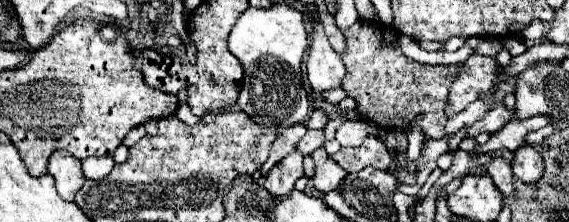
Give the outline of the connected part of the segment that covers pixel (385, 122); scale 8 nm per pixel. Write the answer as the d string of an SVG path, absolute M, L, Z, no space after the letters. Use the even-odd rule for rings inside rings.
M357 20L343 34L347 48L341 56L347 74L341 80L341 88L357 102L359 118L383 130L409 130L421 118L419 126L427 138L443 138L447 122L443 110L449 86L457 78L457 72L461 72L461 64L429 66L407 58L399 46L399 32L375 20Z

